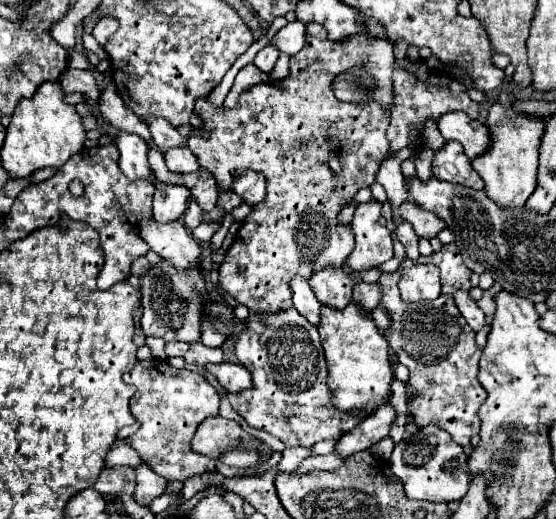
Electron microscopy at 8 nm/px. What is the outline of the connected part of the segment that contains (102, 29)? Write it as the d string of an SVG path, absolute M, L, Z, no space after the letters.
M104 17L104 19L100 19L98 25L94 27L92 35L94 35L94 39L96 39L100 45L104 45L104 43L108 41L108 37L110 37L116 29L118 29L118 21L114 21L114 17Z

